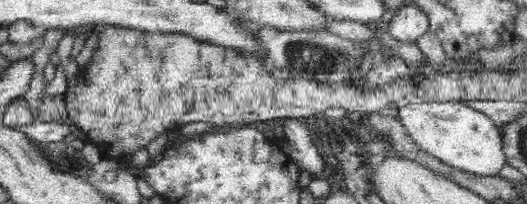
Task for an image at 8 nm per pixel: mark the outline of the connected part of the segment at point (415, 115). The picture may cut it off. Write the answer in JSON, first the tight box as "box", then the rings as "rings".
{"box":[398,102,508,177],"rings":[[[409,102],[399,107],[398,118],[424,151],[451,169],[480,177],[494,177],[500,176],[500,171],[508,164],[498,126],[487,115],[460,102]]]}

